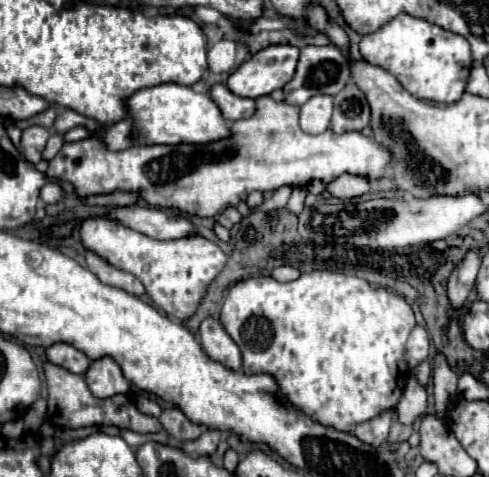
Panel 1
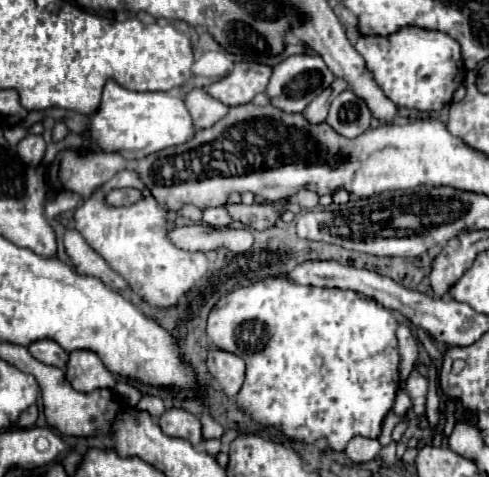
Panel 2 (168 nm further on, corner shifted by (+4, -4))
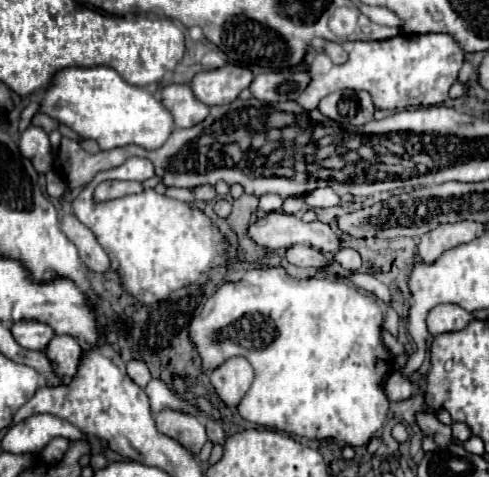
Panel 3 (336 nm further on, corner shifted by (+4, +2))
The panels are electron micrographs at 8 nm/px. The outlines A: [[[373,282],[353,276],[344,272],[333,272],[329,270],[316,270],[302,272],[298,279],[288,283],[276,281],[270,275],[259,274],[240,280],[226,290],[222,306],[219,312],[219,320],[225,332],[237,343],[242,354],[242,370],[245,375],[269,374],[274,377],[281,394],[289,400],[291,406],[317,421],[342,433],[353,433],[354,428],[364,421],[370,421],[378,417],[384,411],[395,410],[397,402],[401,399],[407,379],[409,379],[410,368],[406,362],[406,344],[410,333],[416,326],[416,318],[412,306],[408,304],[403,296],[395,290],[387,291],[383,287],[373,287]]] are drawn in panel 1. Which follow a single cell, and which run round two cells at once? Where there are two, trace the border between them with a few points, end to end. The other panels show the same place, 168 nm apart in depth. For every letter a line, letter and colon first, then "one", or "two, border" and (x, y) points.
A: one

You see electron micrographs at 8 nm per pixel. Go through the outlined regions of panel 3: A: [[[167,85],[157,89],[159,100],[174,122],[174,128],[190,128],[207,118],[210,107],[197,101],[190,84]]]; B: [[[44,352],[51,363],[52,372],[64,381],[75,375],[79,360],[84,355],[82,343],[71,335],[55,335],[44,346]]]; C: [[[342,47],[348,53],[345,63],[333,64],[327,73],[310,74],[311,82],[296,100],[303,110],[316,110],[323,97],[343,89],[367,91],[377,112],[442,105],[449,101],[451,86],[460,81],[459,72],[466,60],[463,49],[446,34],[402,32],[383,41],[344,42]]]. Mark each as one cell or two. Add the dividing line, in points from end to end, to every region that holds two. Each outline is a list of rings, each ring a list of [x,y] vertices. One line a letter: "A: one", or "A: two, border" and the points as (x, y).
A: one
B: one
C: one

